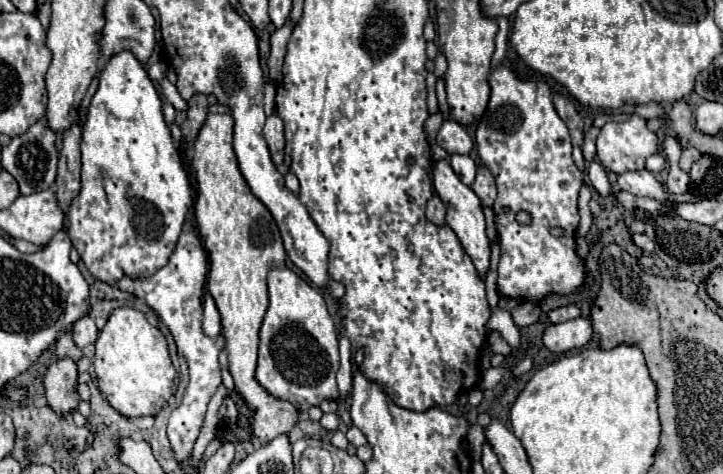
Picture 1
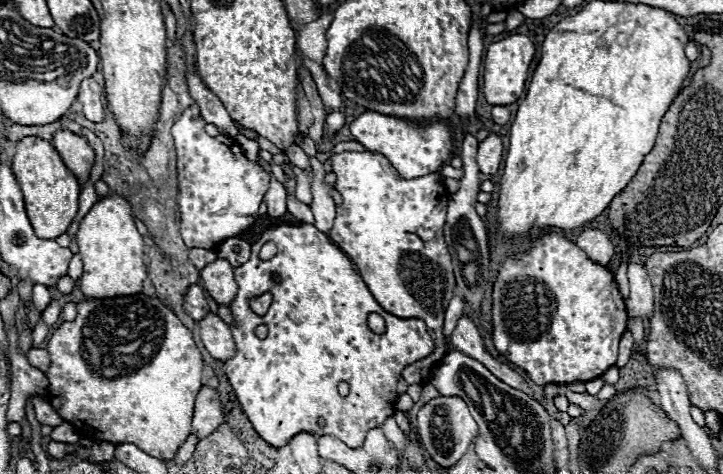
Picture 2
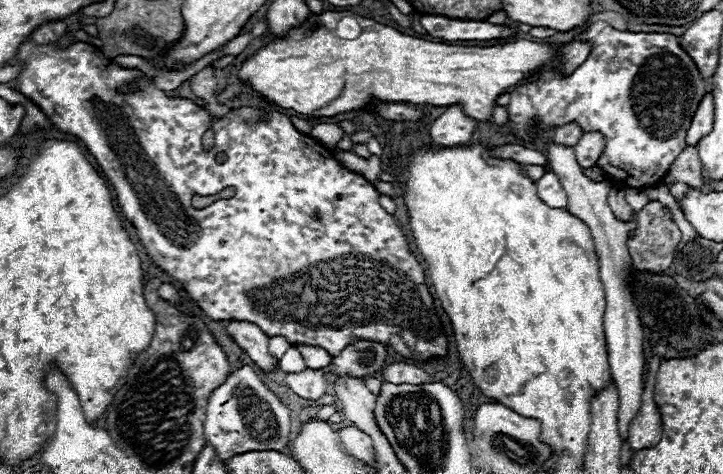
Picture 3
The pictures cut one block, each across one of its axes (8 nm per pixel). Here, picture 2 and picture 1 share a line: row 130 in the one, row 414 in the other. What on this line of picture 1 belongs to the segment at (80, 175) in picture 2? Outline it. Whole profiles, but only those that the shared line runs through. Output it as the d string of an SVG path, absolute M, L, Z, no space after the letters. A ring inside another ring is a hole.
M70 358L56 360L48 366L46 378L46 398L48 404L54 412L60 416L68 416L72 410L78 408L80 396L78 396L78 372L76 372L76 362Z

